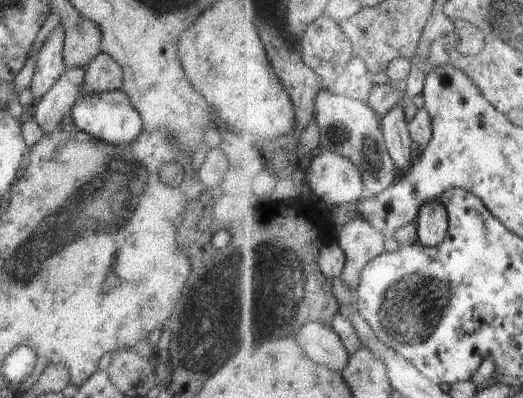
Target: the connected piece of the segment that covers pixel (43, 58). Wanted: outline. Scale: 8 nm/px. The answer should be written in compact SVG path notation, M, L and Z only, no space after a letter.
M62 24L45 38L36 58L31 90L35 100L40 99L66 69L63 60L63 39L65 29Z

